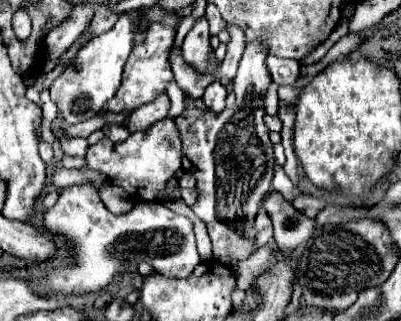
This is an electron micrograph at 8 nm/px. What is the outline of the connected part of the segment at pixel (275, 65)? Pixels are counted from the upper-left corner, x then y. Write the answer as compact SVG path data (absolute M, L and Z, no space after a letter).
M269 56L265 60L267 70L273 78L275 84L279 86L287 86L293 84L299 78L299 62L295 60L285 60L285 58L277 58L277 56Z

